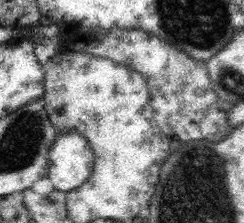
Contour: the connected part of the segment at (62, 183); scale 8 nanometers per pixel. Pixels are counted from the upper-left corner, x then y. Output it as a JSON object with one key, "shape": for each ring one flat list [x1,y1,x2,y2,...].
{"shape":[[78,130,61,131,49,151,48,178,54,189,76,191,92,175,95,154]]}

